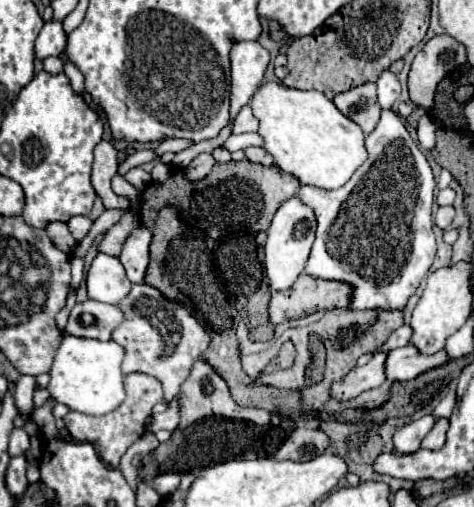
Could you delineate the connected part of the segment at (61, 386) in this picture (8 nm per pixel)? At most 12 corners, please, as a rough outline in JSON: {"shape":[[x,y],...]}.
{"shape":[[64,336],[50,398],[102,416],[126,398],[124,348]]}

